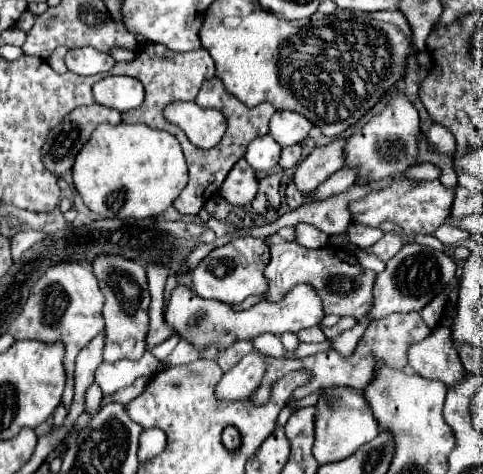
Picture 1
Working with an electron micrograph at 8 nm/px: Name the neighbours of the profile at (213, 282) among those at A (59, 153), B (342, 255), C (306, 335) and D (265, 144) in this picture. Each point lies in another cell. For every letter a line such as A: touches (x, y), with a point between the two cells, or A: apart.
A: apart
B: touches (265, 274)
C: apart
D: apart

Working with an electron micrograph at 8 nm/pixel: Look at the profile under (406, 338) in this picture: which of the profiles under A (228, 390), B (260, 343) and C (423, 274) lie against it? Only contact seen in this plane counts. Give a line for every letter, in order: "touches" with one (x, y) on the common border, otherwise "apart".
A: touches (263, 376)
B: touches (274, 357)
C: touches (396, 312)

